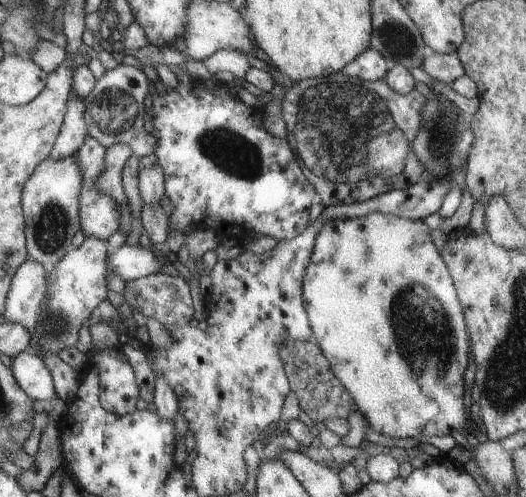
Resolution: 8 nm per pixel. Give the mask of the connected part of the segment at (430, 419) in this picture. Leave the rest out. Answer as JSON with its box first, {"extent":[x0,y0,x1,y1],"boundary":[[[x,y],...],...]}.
{"extent":[302,212,468,445],"boundary":[[[370,212],[355,218],[338,218],[324,222],[317,231],[313,243],[313,253],[310,254],[308,265],[305,267],[302,303],[308,313],[309,326],[312,328],[312,339],[318,343],[324,357],[329,361],[334,379],[338,379],[345,390],[352,396],[354,408],[358,409],[369,427],[392,439],[399,437],[413,438],[418,436],[442,437],[450,435],[458,445],[463,445],[464,437],[468,433],[468,421],[464,413],[464,399],[462,399],[462,375],[468,365],[468,335],[464,331],[464,317],[462,308],[456,297],[456,290],[452,279],[436,247],[432,245],[430,230],[422,220],[405,220],[398,216]]]}

